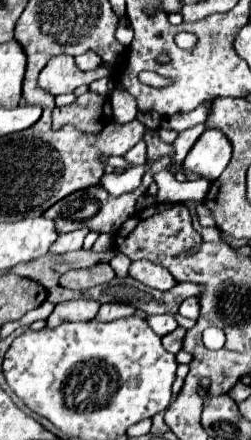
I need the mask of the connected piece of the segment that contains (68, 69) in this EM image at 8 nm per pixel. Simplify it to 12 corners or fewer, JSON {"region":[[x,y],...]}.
{"region":[[56,55],[42,69],[38,87],[72,93],[112,73],[102,65],[84,73],[74,57]]}

